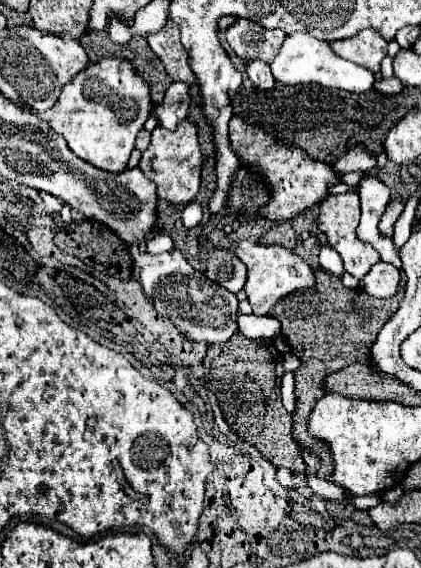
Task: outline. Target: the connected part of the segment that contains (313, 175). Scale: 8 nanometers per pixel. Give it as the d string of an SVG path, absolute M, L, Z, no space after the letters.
M231 117L229 139L241 163L249 163L251 167L257 167L257 171L261 171L261 175L269 179L269 187L273 187L273 203L269 203L269 207L261 211L261 217L267 217L271 221L295 219L315 203L323 201L329 195L329 189L333 185L341 183L327 163L309 159L309 155L299 147L277 143L273 135L265 135L263 131L259 131L259 127L249 127L249 123L245 123L243 119Z

